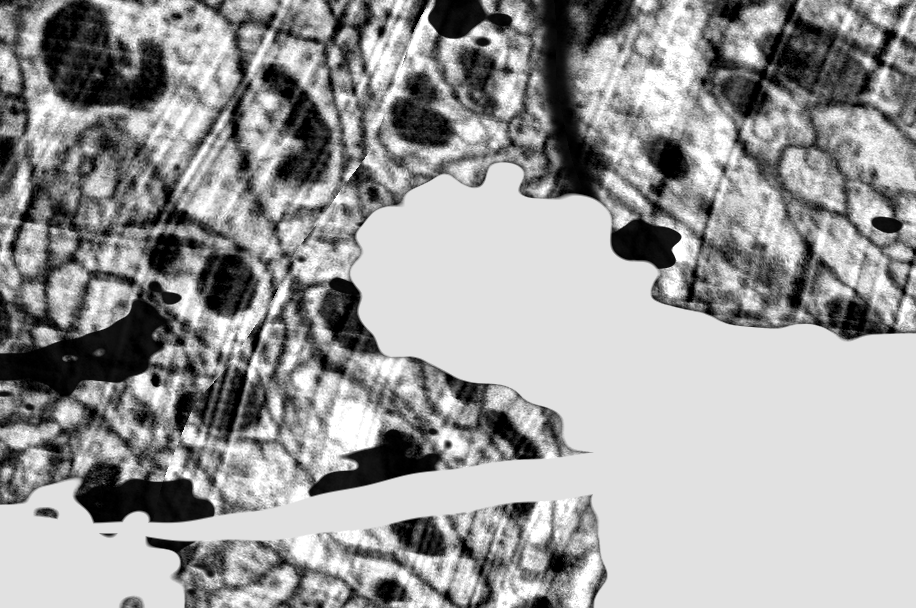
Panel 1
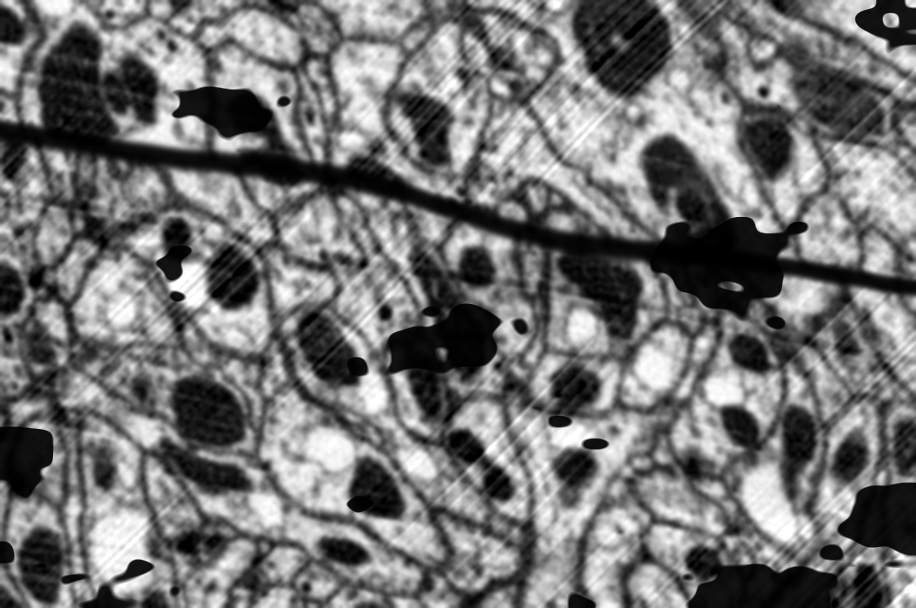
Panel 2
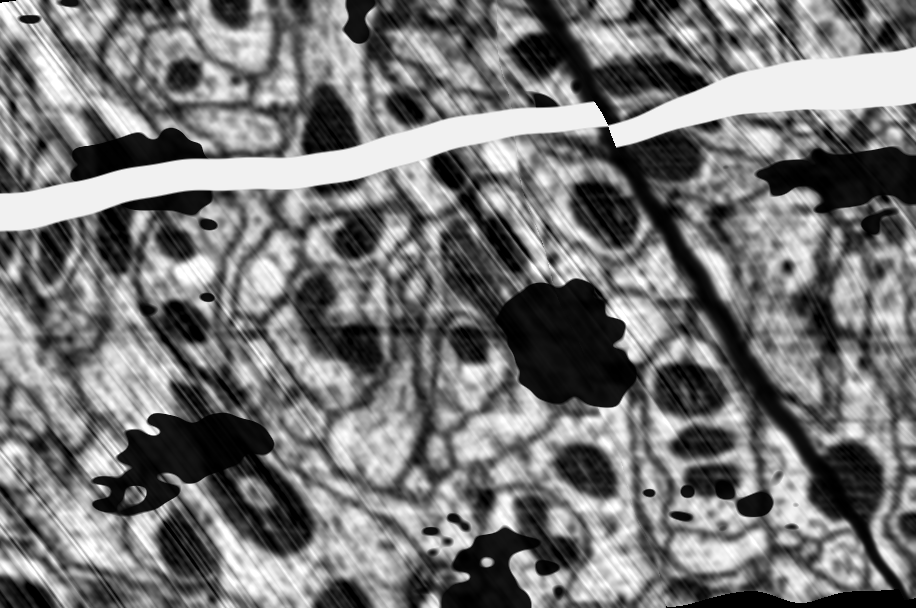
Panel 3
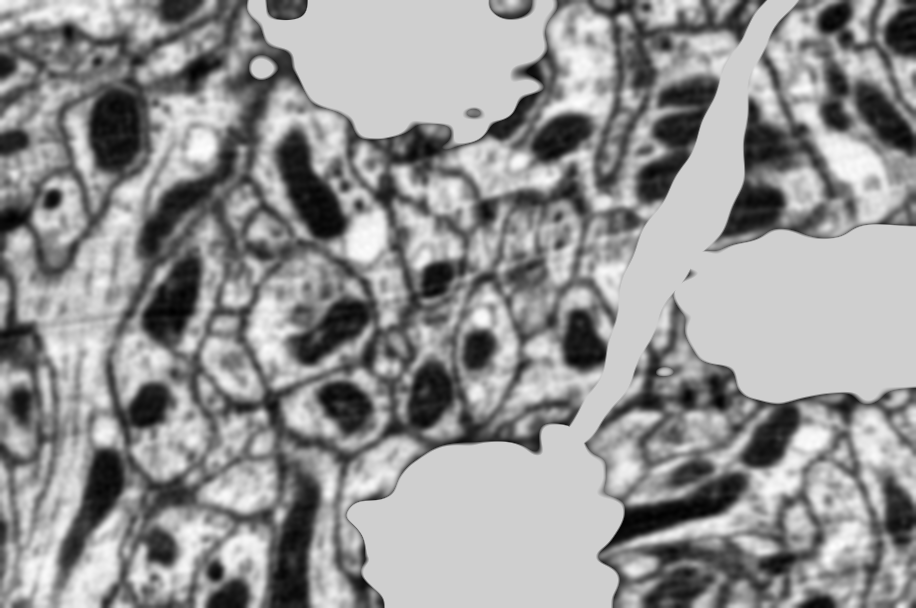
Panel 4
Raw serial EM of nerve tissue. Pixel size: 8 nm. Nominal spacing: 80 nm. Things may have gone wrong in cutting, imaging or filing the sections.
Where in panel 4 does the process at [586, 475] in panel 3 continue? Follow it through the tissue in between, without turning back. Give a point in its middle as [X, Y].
[557, 161]

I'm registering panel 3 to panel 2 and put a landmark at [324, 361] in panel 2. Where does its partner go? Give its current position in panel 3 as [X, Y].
[599, 201]

